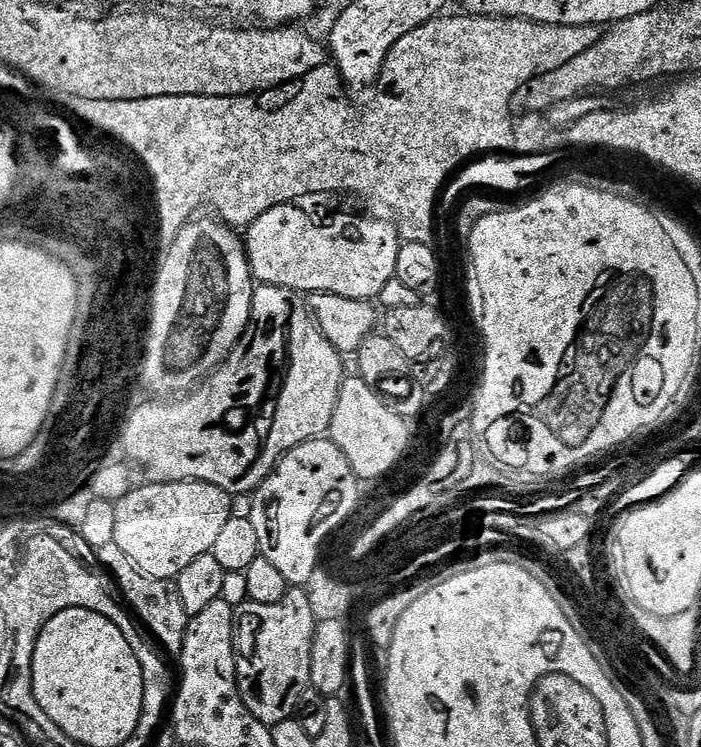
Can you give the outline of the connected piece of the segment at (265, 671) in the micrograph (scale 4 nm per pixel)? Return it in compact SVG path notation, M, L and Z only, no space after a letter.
M289 587L282 602L241 604L235 609L234 619L236 684L246 710L269 726L293 719L302 694L312 683L310 654L318 618L307 591L303 587Z

